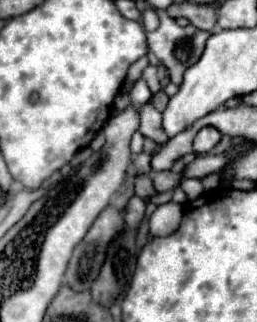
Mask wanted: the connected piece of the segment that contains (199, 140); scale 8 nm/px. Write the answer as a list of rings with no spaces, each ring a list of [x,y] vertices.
[[[205,126],[197,132],[195,140],[193,140],[193,152],[195,154],[205,154],[209,152],[217,142],[221,140],[221,132],[215,130],[213,126]]]

